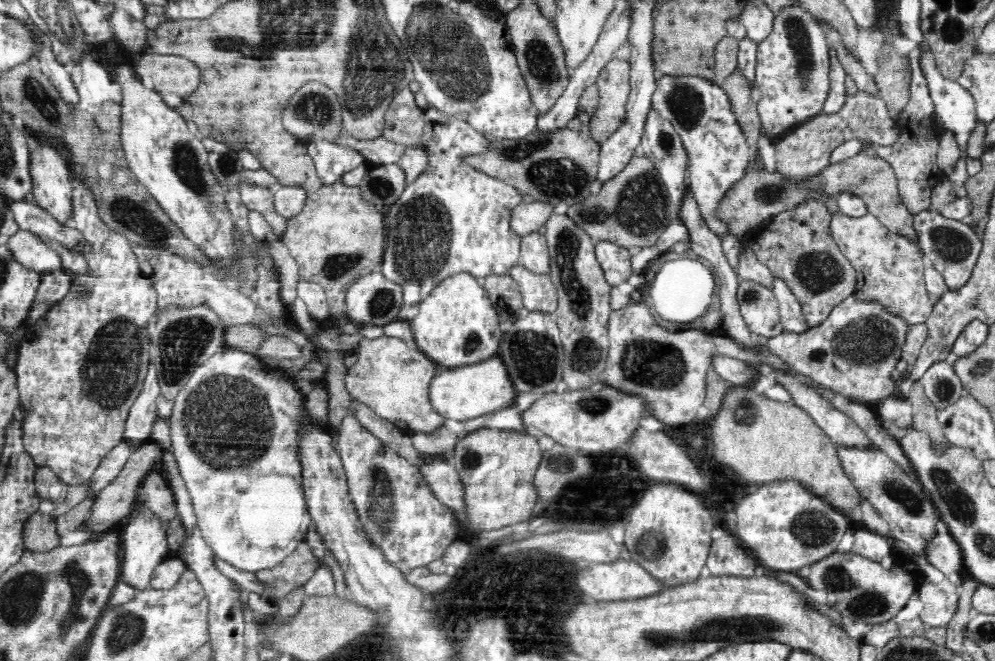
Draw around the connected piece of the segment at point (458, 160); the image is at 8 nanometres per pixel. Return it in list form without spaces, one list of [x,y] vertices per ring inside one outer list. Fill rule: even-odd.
[[[432,103],[427,104],[423,113],[425,125],[421,137],[424,150],[428,152],[428,170],[422,170],[422,174],[407,186],[402,196],[390,205],[388,216],[385,217],[387,240],[381,262],[382,273],[390,281],[402,286],[404,305],[420,304],[438,282],[460,271],[466,271],[481,281],[491,274],[508,275],[510,269],[519,262],[521,253],[520,233],[510,229],[510,220],[512,210],[522,203],[523,192],[509,186],[506,181],[486,176],[465,162],[466,154],[486,152],[492,148],[492,142],[484,133],[473,129],[470,123],[444,115]],[[434,234],[446,234],[450,238],[434,238],[432,246],[426,246],[426,238]]]

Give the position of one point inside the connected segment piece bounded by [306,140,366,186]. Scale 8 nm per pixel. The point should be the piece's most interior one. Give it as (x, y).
(331, 161)

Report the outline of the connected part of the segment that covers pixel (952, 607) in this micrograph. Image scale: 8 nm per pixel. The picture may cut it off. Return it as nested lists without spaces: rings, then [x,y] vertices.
[[[919,579],[917,591],[923,606],[919,615],[923,624],[946,628],[956,612],[960,590],[948,579],[937,584]]]

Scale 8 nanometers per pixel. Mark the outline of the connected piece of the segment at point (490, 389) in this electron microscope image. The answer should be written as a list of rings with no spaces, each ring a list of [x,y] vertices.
[[[500,354],[486,358],[485,361],[466,363],[451,369],[441,368],[431,383],[431,402],[442,416],[454,421],[465,419],[478,421],[494,411],[511,404],[517,396],[513,380],[502,361]]]

